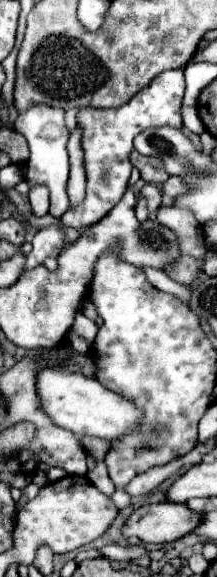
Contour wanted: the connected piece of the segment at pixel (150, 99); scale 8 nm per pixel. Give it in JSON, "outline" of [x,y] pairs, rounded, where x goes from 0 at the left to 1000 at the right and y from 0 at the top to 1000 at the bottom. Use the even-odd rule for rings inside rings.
{"outline":[[[760,121],[687,149],[631,159],[576,184],[530,191],[373,187],[355,211],[382,218],[382,260],[392,260],[392,295],[401,295],[401,340],[364,357],[318,357],[272,378],[290,392],[382,399],[456,385],[585,329],[585,312],[613,295],[594,267],[613,260],[613,239],[659,229],[659,222],[788,215],[834,222],[834,170],[853,159],[843,121]]]}

